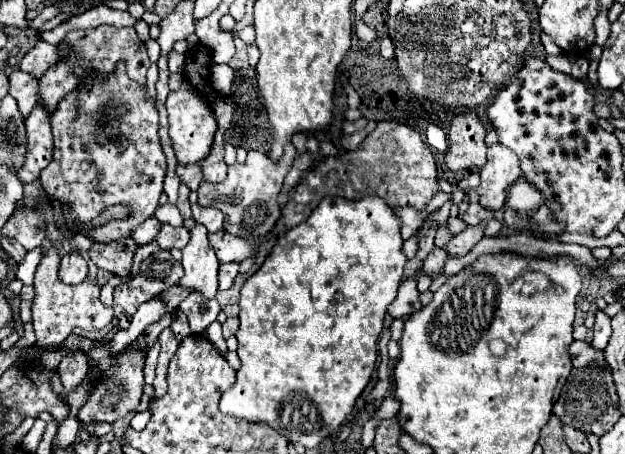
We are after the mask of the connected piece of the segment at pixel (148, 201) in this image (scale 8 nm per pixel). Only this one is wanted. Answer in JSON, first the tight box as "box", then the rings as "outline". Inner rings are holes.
{"box":[41,60,167,242],"outline":[[[121,60],[113,74],[107,78],[101,76],[101,80],[93,80],[83,84],[81,88],[75,88],[69,92],[59,104],[55,114],[51,116],[53,136],[55,136],[55,150],[53,150],[53,162],[41,172],[41,188],[49,202],[63,202],[71,208],[71,212],[77,218],[77,226],[81,234],[87,238],[93,238],[95,242],[113,242],[121,238],[129,238],[133,228],[139,226],[143,220],[153,216],[155,208],[159,206],[159,196],[163,192],[163,180],[167,172],[165,154],[159,144],[159,120],[157,120],[157,108],[153,100],[145,98],[147,86],[137,84],[127,76],[125,62]],[[115,204],[127,204],[129,216],[109,220],[103,226],[93,228],[91,222],[103,214],[105,208]]]}

